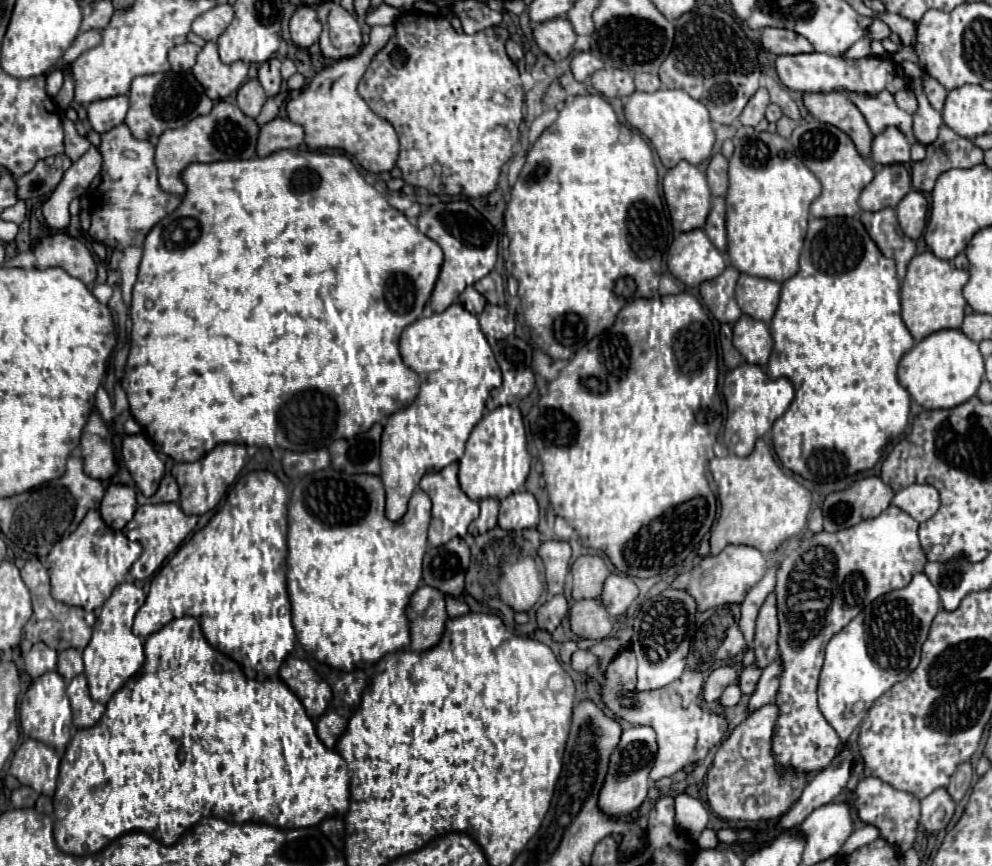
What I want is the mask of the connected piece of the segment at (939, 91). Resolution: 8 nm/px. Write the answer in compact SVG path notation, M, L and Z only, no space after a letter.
M924 75L924 91L926 91L926 95L928 95L928 101L930 101L930 105L936 109L936 111L942 111L942 107L944 107L944 101L946 101L946 95L948 95L948 89L944 89L936 79L932 79L932 77L928 77L928 75Z

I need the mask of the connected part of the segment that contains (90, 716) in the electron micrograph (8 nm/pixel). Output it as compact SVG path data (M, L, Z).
M76 675L70 685L68 685L68 697L70 697L70 705L72 705L72 715L74 715L74 725L78 729L84 727L92 727L98 723L98 719L104 715L106 707L98 701L94 701L88 693L88 685L86 685L86 677L84 675Z

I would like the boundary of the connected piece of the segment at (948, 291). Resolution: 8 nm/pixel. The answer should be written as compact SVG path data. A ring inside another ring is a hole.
M932 251L918 253L902 281L902 319L916 341L942 331L942 329L960 329L966 309L966 299L962 287L968 283L968 273L956 269L952 263L938 259Z

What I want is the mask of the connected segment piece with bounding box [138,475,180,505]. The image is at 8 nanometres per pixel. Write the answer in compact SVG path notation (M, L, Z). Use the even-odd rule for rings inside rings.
M164 475L158 491L152 495L152 497L144 497L140 491L138 491L138 505L144 505L144 503L164 503L164 501L178 501L180 499L180 491L178 491L178 483L172 475Z

